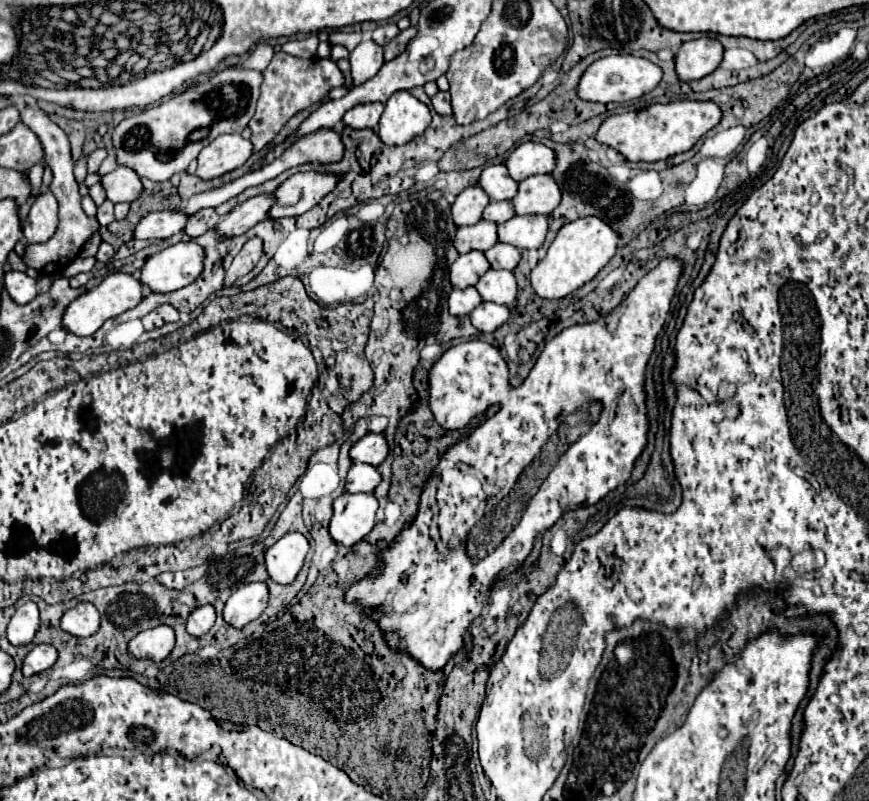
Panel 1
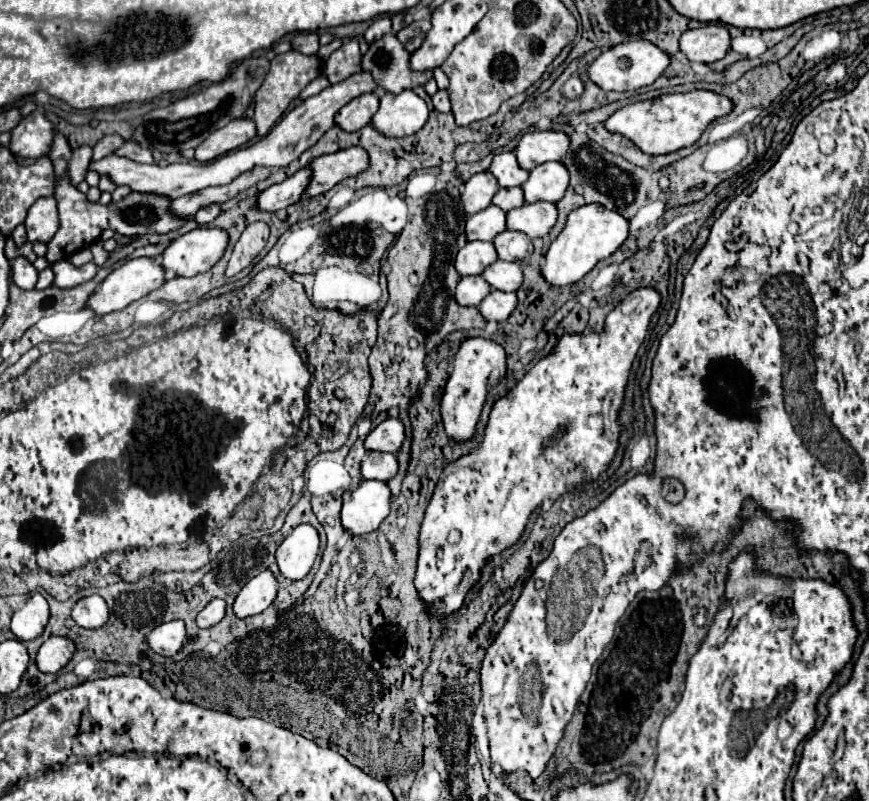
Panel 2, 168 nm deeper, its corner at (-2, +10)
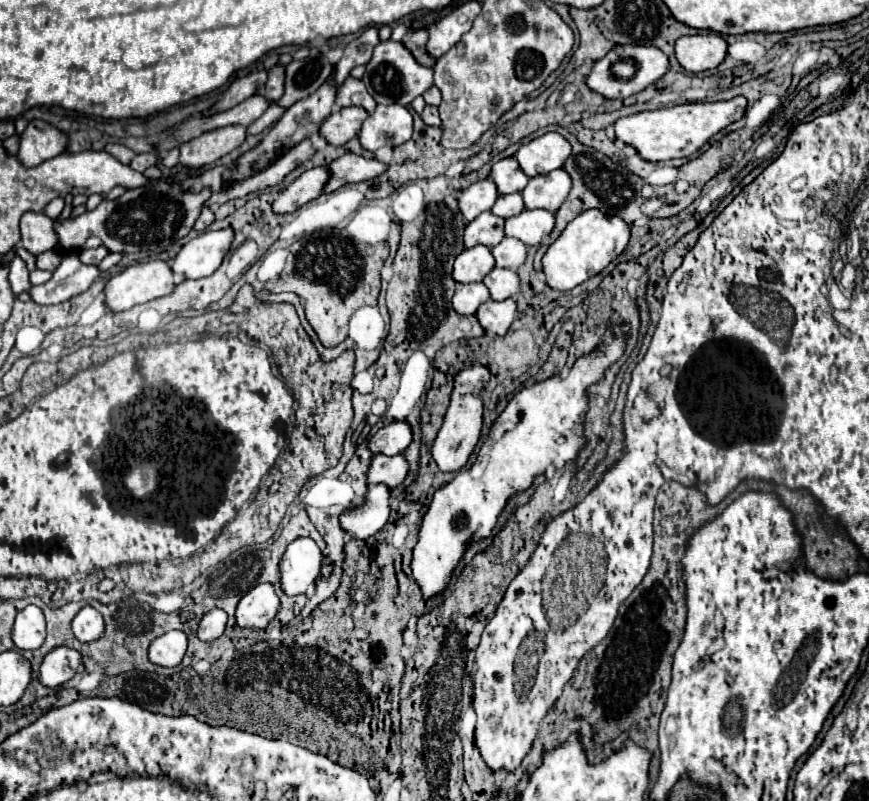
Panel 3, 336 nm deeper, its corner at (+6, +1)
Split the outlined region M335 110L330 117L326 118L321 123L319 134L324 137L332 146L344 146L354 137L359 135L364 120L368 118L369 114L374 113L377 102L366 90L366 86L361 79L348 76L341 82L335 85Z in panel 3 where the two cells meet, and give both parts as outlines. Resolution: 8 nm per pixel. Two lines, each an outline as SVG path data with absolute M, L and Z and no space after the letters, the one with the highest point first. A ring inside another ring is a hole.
M348 76L341 82L335 85L335 108L342 109L349 106L359 106L369 114L374 113L377 102L366 90L366 86L361 79Z
M359 106L335 109L330 117L321 123L319 134L332 146L344 146L359 135L369 112Z

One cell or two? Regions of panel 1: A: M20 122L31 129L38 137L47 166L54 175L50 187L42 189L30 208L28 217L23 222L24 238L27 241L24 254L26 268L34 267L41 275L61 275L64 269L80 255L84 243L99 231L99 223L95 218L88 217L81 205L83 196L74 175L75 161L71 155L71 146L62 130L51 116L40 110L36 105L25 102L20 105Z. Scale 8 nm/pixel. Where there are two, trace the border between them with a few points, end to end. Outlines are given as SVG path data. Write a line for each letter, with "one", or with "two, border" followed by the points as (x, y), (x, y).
A: two, border (49, 188), (58, 205), (57, 226), (53, 233), (43, 242), (27, 243)

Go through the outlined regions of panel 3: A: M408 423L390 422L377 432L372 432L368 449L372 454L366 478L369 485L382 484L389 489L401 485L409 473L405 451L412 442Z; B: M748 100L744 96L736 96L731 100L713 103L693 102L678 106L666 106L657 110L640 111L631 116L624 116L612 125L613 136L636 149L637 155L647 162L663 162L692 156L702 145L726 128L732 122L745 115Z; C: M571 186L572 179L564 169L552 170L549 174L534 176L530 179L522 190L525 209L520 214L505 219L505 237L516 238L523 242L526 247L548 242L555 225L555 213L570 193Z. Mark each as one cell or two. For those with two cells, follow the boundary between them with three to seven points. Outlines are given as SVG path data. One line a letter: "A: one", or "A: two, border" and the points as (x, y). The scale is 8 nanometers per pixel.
A: two, border (403, 454), (385, 455), (378, 453), (372, 455)
B: one
C: two, border (524, 209), (540, 208), (554, 213)

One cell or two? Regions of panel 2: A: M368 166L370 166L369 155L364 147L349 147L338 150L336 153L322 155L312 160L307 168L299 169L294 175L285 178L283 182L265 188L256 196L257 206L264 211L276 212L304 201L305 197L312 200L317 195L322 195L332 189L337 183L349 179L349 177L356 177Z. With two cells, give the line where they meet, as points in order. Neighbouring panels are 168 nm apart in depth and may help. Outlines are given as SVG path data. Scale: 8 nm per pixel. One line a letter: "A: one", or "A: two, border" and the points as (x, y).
A: two, border (307, 168), (312, 173), (304, 191), (305, 196)

